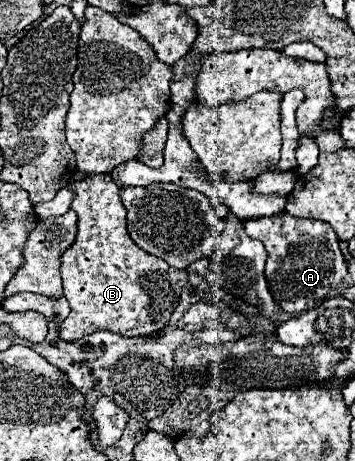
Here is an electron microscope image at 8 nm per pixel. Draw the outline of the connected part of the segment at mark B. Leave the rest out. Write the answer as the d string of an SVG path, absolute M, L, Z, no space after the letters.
M110 173L102 175L86 175L80 181L72 183L74 199L72 209L78 215L78 235L68 251L62 255L62 283L64 295L70 303L70 315L60 325L62 339L74 341L84 335L92 335L96 331L110 331L124 337L144 337L158 333L162 327L168 325L172 311L178 305L182 287L188 281L188 273L168 265L164 259L154 257L142 251L126 231L126 209L120 201L120 187L112 181Z

